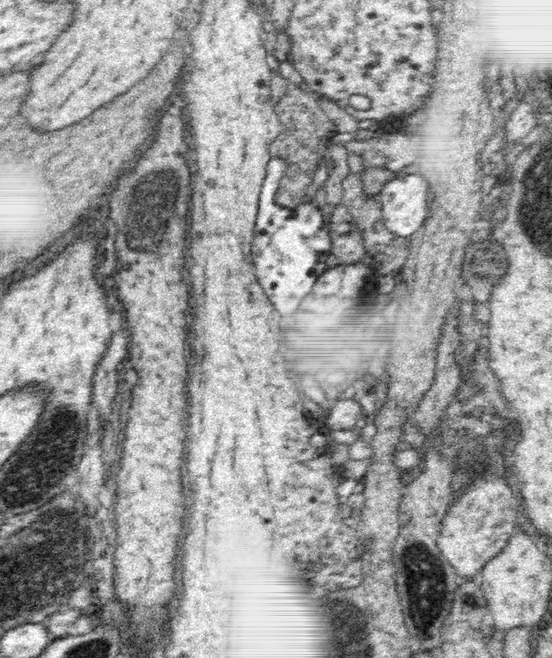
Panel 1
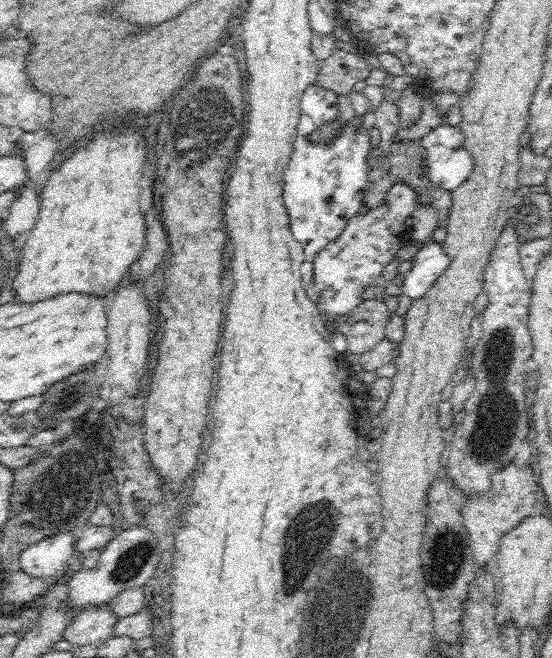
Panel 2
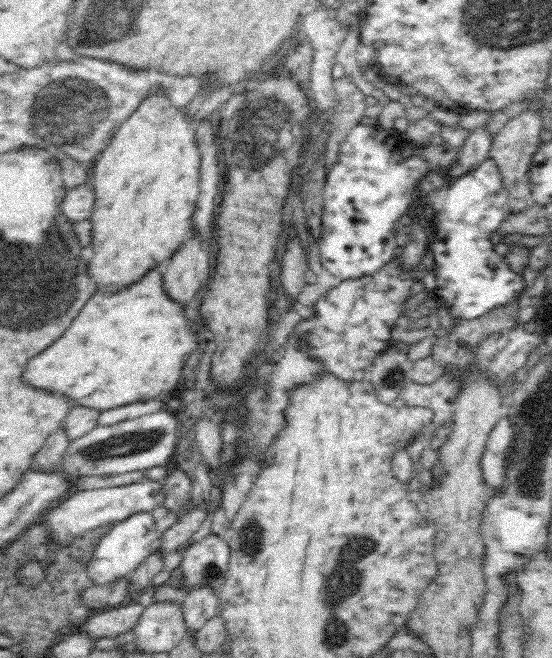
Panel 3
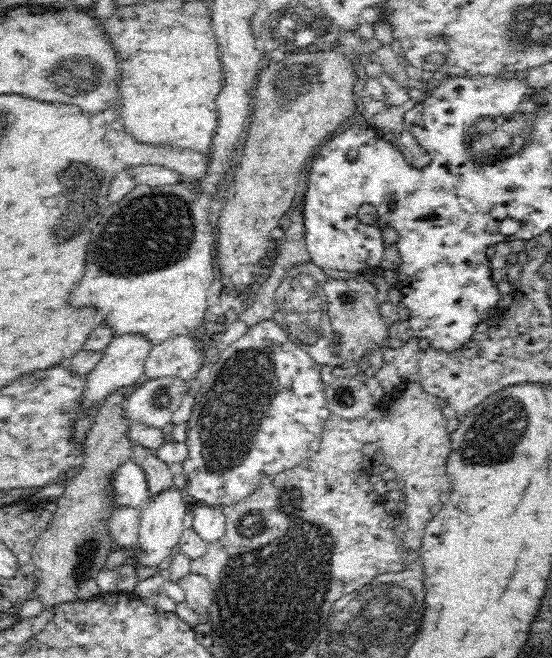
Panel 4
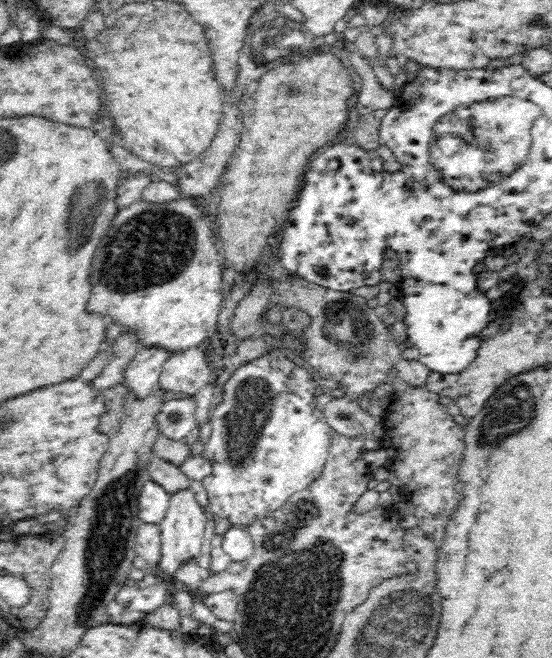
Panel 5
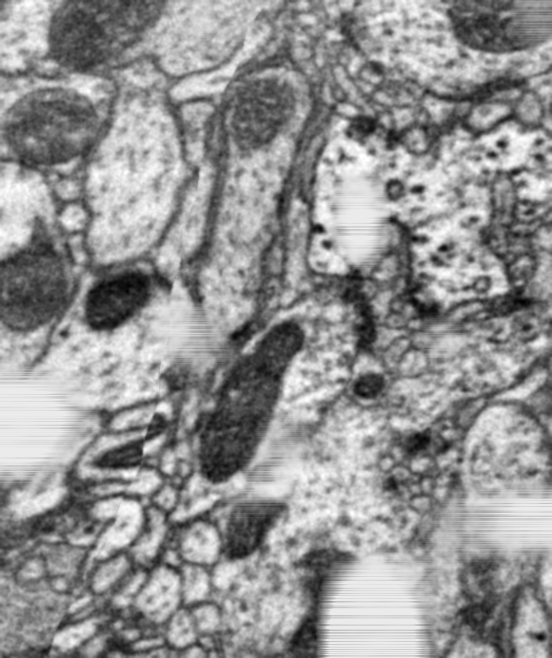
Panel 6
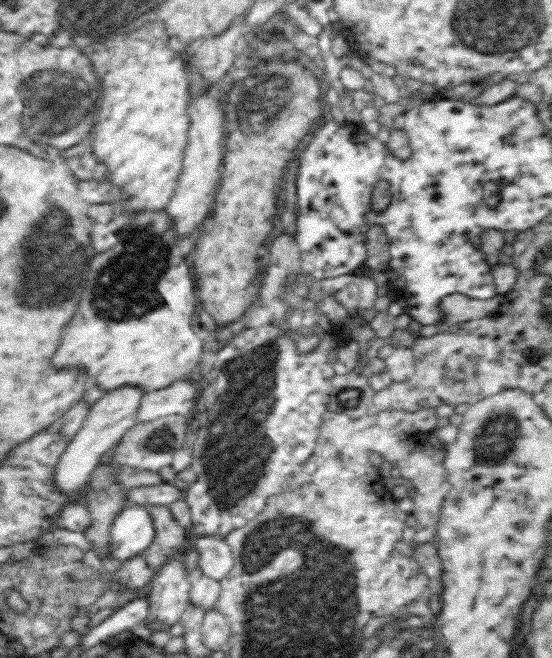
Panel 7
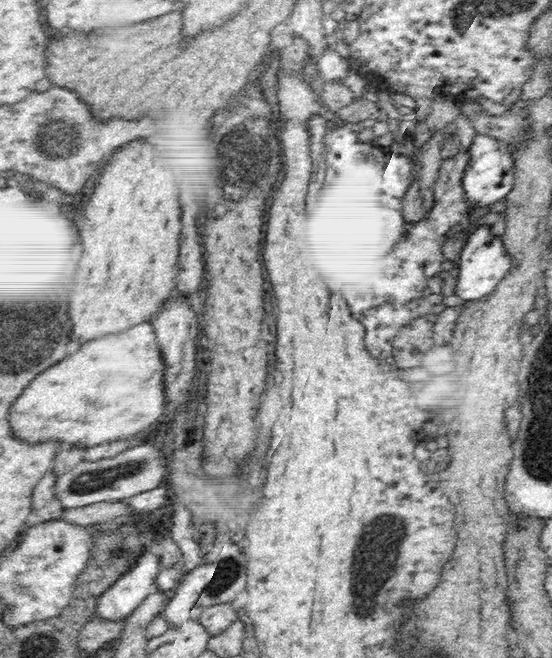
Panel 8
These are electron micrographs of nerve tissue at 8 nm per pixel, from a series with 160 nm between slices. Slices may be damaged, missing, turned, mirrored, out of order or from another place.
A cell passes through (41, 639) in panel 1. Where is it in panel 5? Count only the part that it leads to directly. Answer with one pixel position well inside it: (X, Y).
(154, 501)

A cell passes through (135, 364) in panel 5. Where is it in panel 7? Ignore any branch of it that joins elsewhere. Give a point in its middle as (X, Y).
(109, 419)

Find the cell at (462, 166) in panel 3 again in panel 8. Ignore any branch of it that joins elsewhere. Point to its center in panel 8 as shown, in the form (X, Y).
(379, 296)

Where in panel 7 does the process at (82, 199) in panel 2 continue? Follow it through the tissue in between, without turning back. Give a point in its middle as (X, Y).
(143, 121)

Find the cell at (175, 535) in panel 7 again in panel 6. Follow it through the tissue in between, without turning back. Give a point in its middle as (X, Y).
(147, 550)

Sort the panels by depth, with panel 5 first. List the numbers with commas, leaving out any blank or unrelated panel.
5, 4, 7, 6, 3, 8, 2, 1

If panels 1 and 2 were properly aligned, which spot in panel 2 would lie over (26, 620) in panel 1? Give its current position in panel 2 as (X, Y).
(40, 547)

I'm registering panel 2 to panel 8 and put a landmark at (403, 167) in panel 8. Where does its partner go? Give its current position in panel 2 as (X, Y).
(363, 154)

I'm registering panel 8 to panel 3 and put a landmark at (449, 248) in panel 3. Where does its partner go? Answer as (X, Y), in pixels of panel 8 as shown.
(458, 227)

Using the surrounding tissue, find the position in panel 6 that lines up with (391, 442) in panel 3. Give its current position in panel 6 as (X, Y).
(376, 438)

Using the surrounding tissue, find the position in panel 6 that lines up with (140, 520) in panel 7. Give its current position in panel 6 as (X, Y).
(138, 499)

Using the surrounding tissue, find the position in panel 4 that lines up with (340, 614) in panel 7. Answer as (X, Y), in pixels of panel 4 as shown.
(317, 591)

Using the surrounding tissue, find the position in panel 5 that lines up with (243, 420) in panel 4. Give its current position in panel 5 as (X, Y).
(249, 439)

